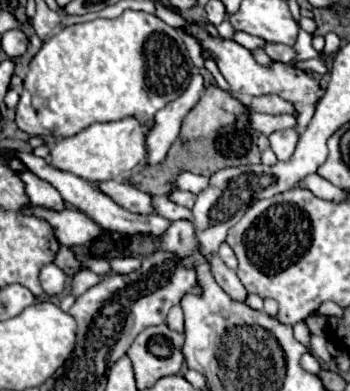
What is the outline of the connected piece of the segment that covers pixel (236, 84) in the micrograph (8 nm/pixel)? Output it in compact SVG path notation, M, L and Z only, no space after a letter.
M188 24L188 30L200 38L202 46L204 46L204 56L210 56L216 60L222 76L226 78L226 82L230 84L230 92L232 94L238 94L246 100L250 100L252 96L264 96L264 94L276 94L284 100L288 100L296 112L298 112L298 126L306 126L310 120L312 120L312 114L314 114L314 108L316 108L316 102L322 98L324 94L324 88L320 84L318 78L306 74L304 70L298 70L298 68L292 68L292 66L286 66L282 62L272 62L270 66L262 66L254 60L252 52L242 48L240 44L232 42L232 40L224 40L224 38L210 38L204 34L202 28L198 28L196 24Z

